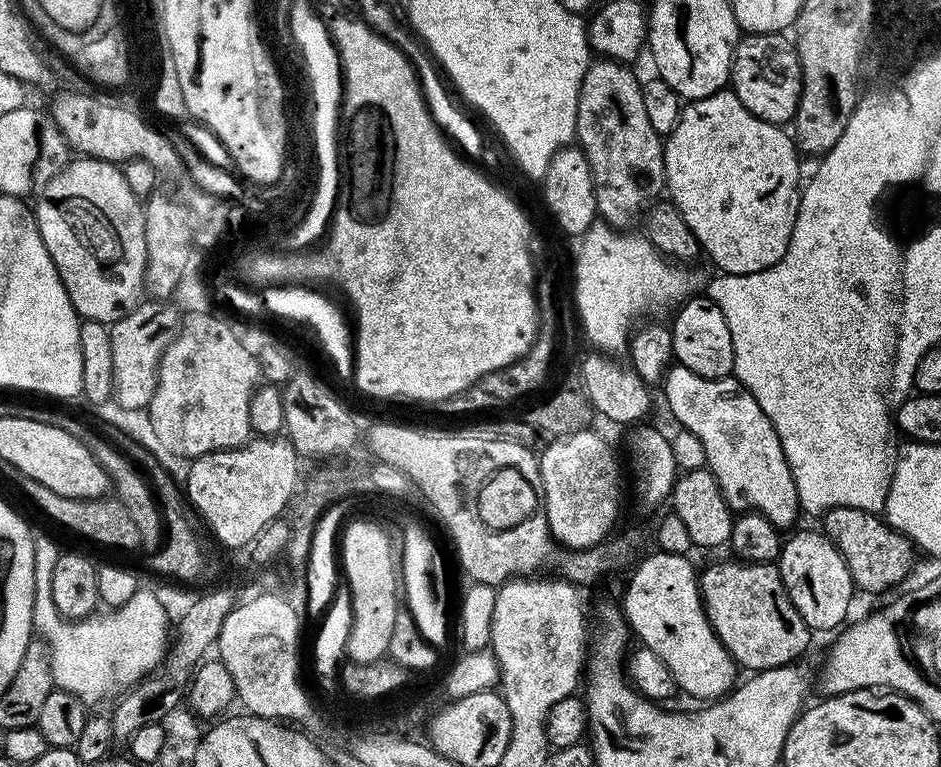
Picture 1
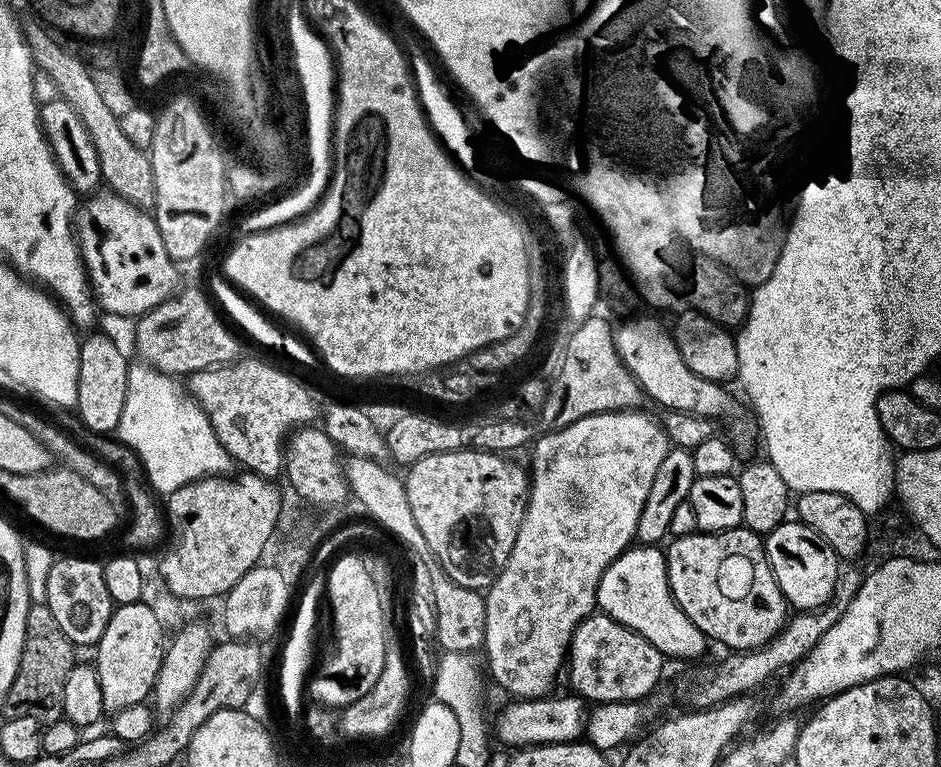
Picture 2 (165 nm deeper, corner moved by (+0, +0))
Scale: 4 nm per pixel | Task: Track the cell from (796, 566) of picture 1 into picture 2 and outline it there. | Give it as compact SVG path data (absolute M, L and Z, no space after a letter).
M789 518L763 537L763 541L770 570L793 609L811 612L814 608L822 607L836 593L834 582L842 564L822 534L814 534L810 526L801 524L799 519Z

